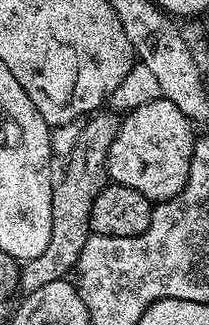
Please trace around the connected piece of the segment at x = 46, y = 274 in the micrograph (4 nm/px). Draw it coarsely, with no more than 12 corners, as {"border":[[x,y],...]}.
{"border":[[118,116],[81,123],[53,184],[51,241],[21,267],[28,293],[66,278],[91,234]]}

